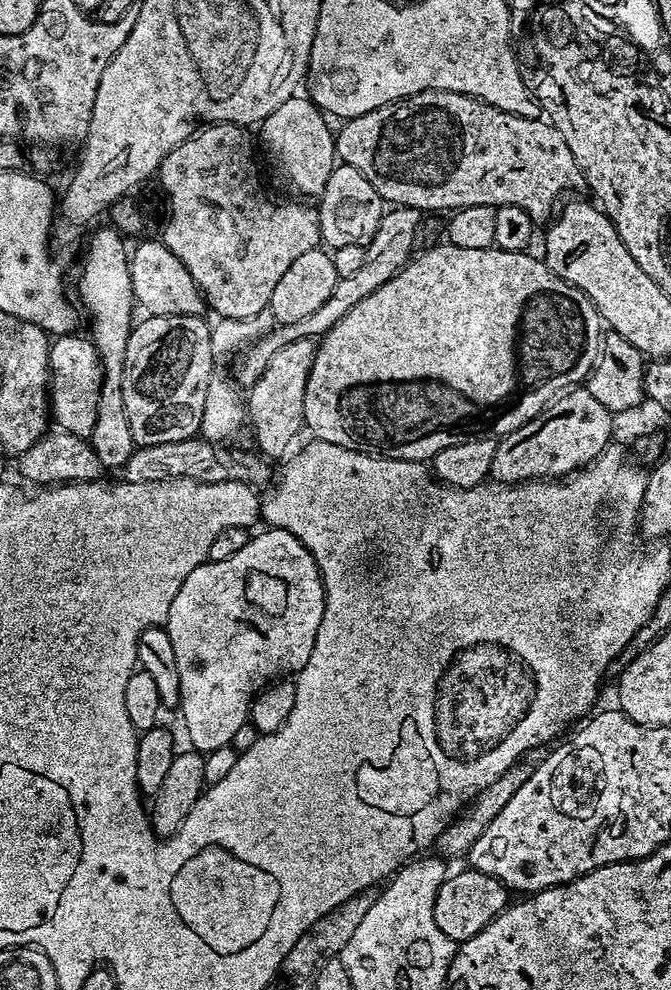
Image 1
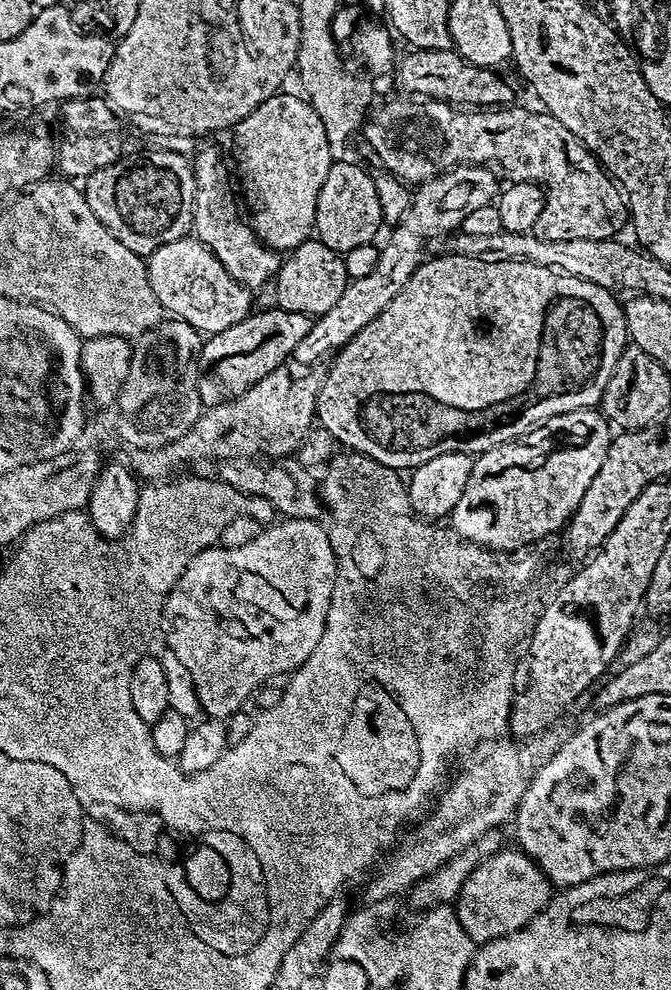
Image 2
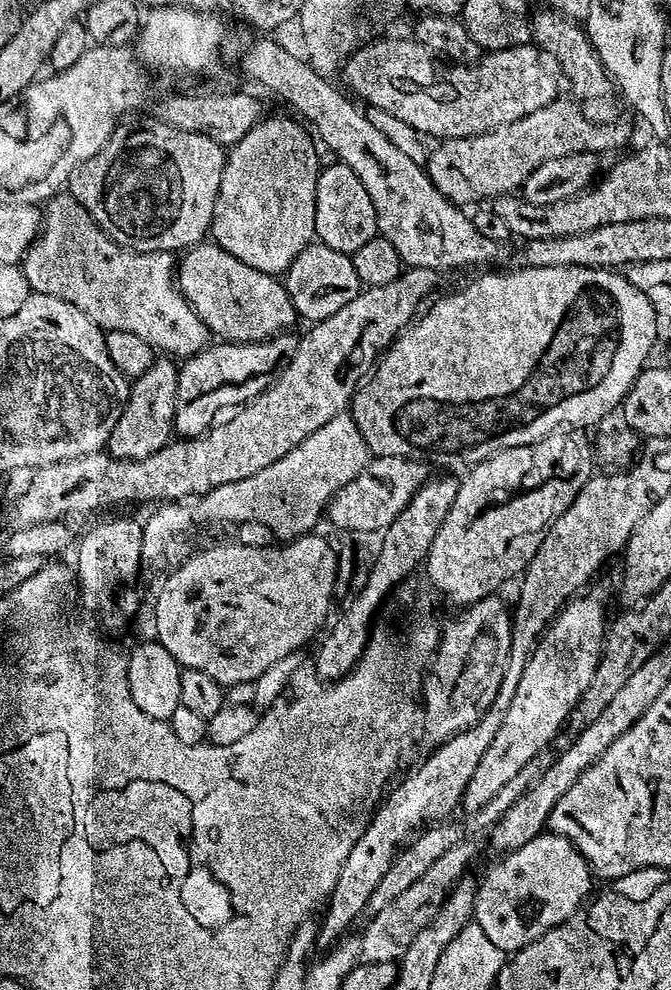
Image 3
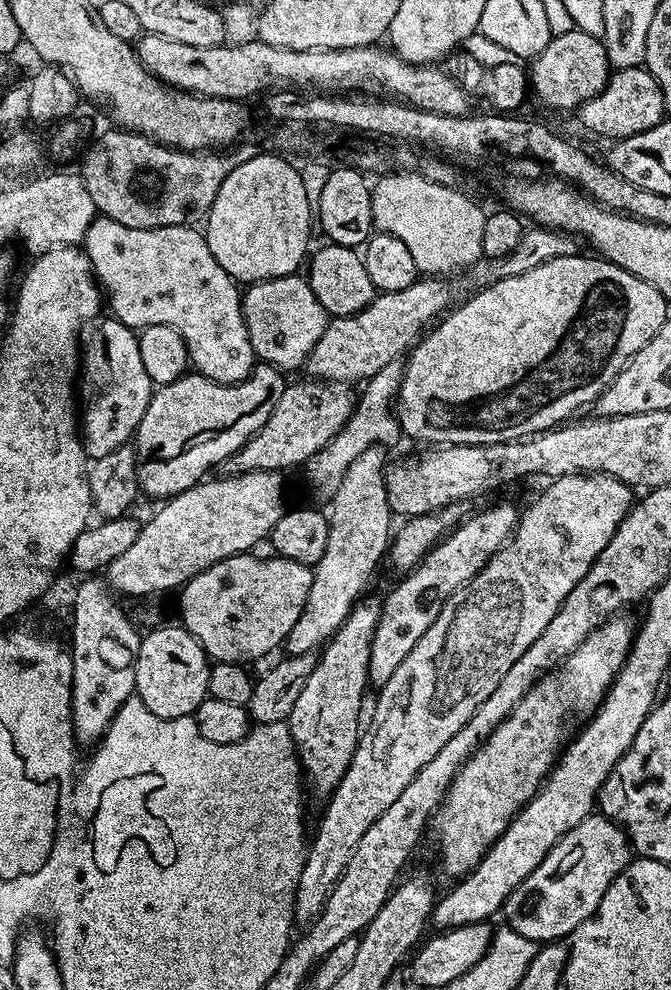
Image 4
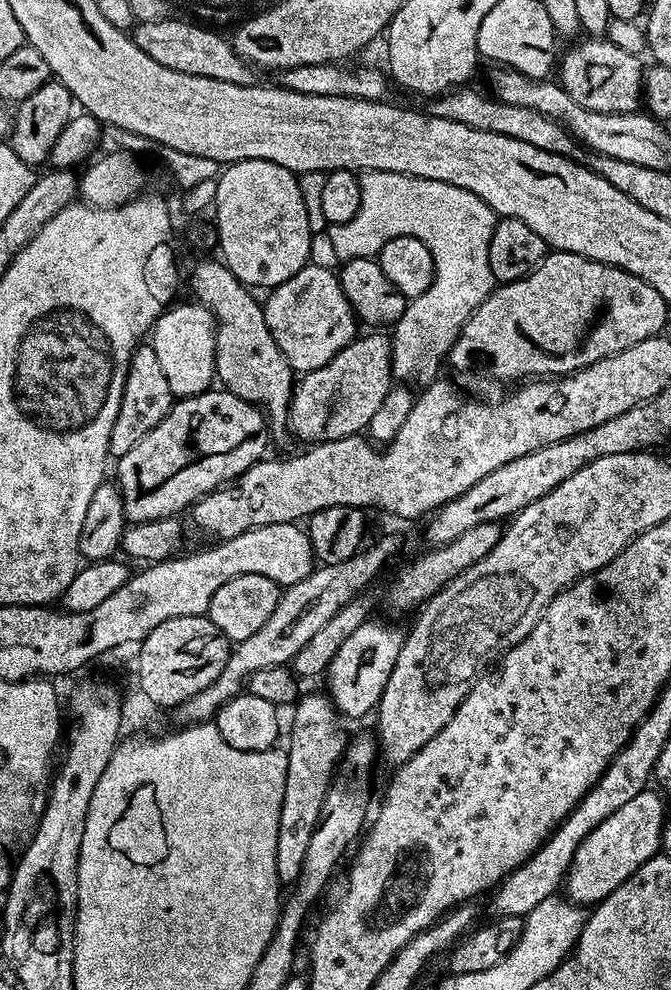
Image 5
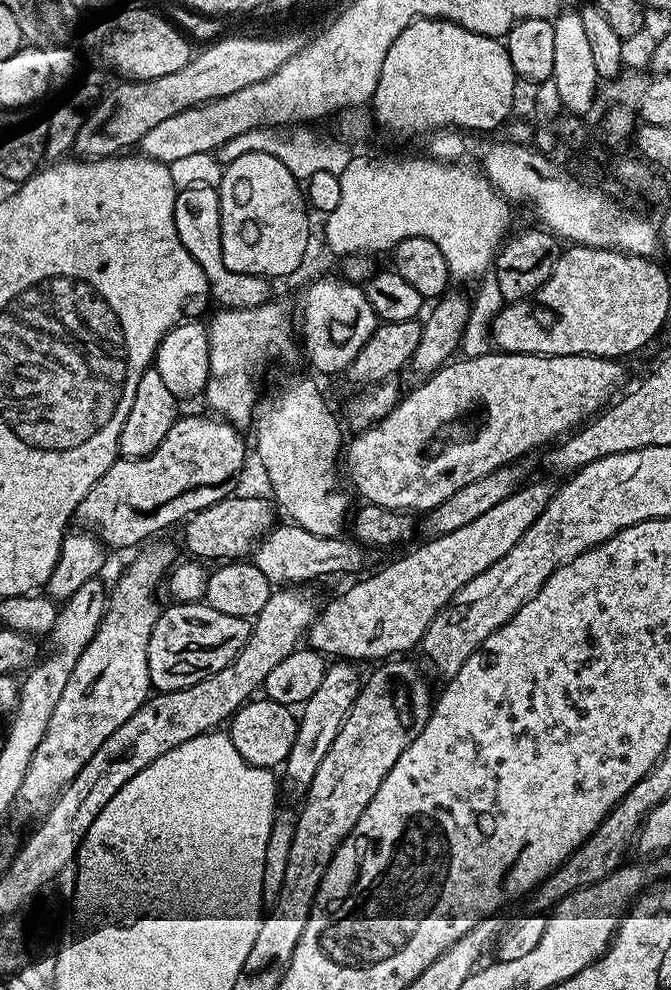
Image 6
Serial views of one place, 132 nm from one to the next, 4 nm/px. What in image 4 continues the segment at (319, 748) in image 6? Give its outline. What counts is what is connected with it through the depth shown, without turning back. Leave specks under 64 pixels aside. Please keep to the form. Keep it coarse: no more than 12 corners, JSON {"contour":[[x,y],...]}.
{"contour":[[496,504],[460,521],[383,597],[368,683],[382,686],[442,606],[516,530]]}

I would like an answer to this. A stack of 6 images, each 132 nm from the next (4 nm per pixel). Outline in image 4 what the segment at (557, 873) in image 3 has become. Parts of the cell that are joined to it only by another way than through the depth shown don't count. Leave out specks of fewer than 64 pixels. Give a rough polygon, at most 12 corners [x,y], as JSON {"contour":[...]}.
{"contour":[[588,816],[506,898],[507,927],[537,942],[596,913],[633,856]]}

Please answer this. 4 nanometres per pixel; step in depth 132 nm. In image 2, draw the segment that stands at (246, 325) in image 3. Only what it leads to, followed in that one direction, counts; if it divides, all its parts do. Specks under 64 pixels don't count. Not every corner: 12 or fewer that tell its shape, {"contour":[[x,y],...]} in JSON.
{"contour":[[195,238],[146,260],[169,317],[201,334],[253,311],[253,293]]}

